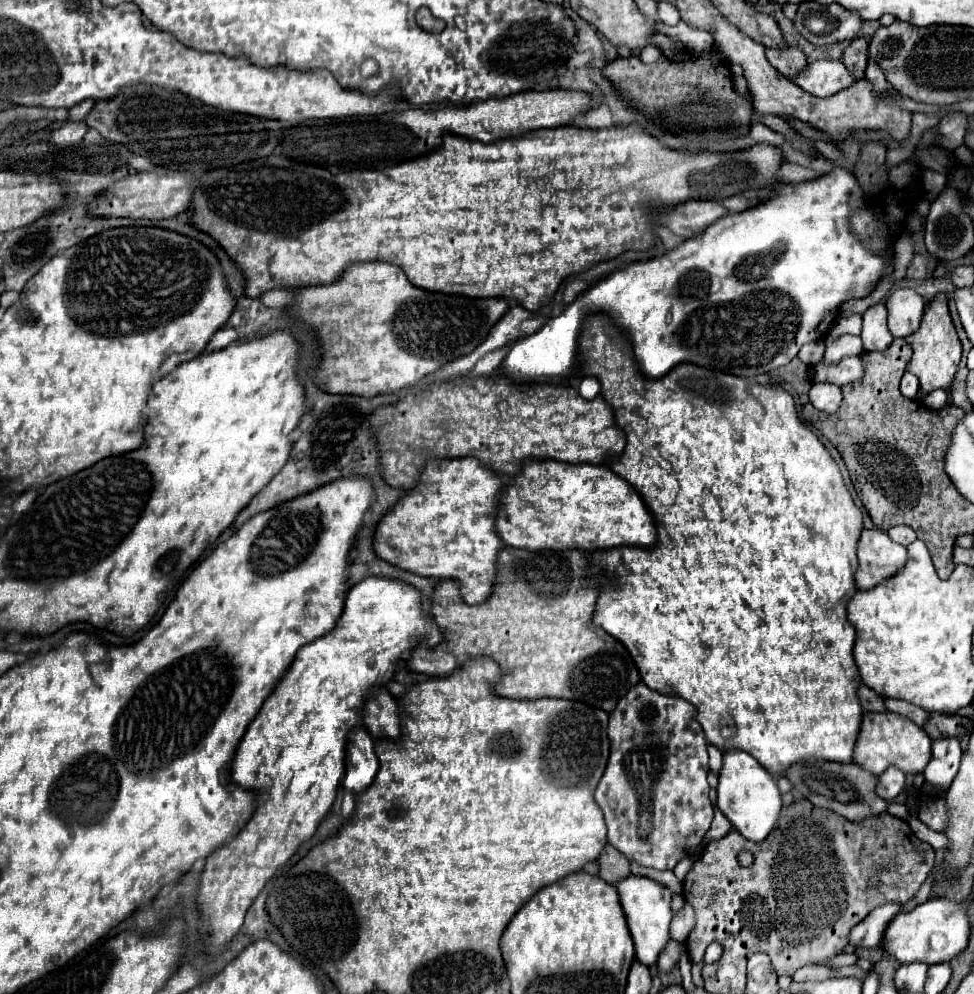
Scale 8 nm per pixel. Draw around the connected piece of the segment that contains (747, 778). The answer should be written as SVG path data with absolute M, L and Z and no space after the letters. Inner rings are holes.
M725 752L723 754L723 772L719 774L717 786L717 806L737 826L737 832L751 842L763 842L781 814L781 792L773 776L767 776L759 762L747 752Z

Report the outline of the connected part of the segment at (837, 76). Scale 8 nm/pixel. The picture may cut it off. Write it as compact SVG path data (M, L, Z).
M815 60L807 64L807 68L793 80L797 86L805 88L805 92L811 92L813 96L833 96L847 86L855 84L853 72L849 72L841 62L829 62L829 60Z

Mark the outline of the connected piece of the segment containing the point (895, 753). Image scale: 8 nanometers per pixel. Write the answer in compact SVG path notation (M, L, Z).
M865 712L853 762L873 772L875 776L883 774L889 766L897 766L905 774L921 774L931 762L931 746L933 740L927 736L927 732L909 718L895 712Z

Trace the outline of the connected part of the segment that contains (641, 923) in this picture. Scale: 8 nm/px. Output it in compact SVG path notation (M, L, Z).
M631 876L627 880L621 880L617 890L619 890L623 912L627 916L629 932L635 942L637 960L643 966L657 964L659 954L665 950L665 946L671 940L669 926L671 926L671 918L673 918L673 912L671 912L671 896L673 894L665 886L661 886L659 882L649 880L649 878L641 878L641 876Z

